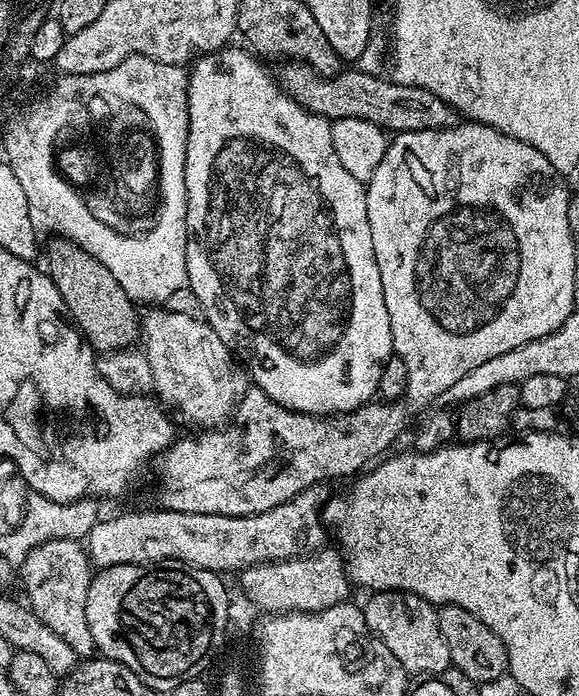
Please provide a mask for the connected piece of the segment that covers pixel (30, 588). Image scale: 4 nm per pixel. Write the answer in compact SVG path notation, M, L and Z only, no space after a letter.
M66 538L34 546L18 568L19 579L20 576L24 579L28 607L46 622L46 626L50 626L50 630L54 630L54 634L58 634L58 638L62 638L62 642L66 642L66 646L70 646L70 650L74 650L77 658L88 658L96 652L90 626L86 626L86 594L93 575L85 545Z

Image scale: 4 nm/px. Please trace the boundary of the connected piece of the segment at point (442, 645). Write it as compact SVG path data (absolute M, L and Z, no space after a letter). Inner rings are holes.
M372 592L369 597L362 604L366 626L384 643L386 650L402 662L405 672L417 672L420 678L436 678L452 668L450 649L438 626L437 605L409 592Z

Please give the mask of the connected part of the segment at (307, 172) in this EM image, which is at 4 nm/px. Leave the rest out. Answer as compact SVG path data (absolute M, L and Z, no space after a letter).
M225 46L218 52L201 55L188 72L188 141L184 154L188 227L187 287L192 288L194 294L198 294L203 319L216 331L218 338L225 342L248 340L246 368L250 373L251 383L262 389L270 399L307 416L336 416L340 412L352 412L377 395L384 363L394 356L390 314L386 314L382 278L378 274L374 242L370 238L370 218L366 218L366 184L347 173L342 162L338 162L338 154L334 154L331 123L323 116L315 116L298 106L280 91L279 83L260 65L263 63L251 51L243 47L232 47Z

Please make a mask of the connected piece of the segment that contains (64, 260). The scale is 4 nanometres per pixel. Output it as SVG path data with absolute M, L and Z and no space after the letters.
M63 238L49 239L48 277L58 286L58 294L62 294L64 311L68 313L73 324L80 330L81 337L97 353L113 352L119 348L131 348L140 336L140 320L134 307L132 297L118 286L118 278L94 258L94 254L86 254L82 246Z

